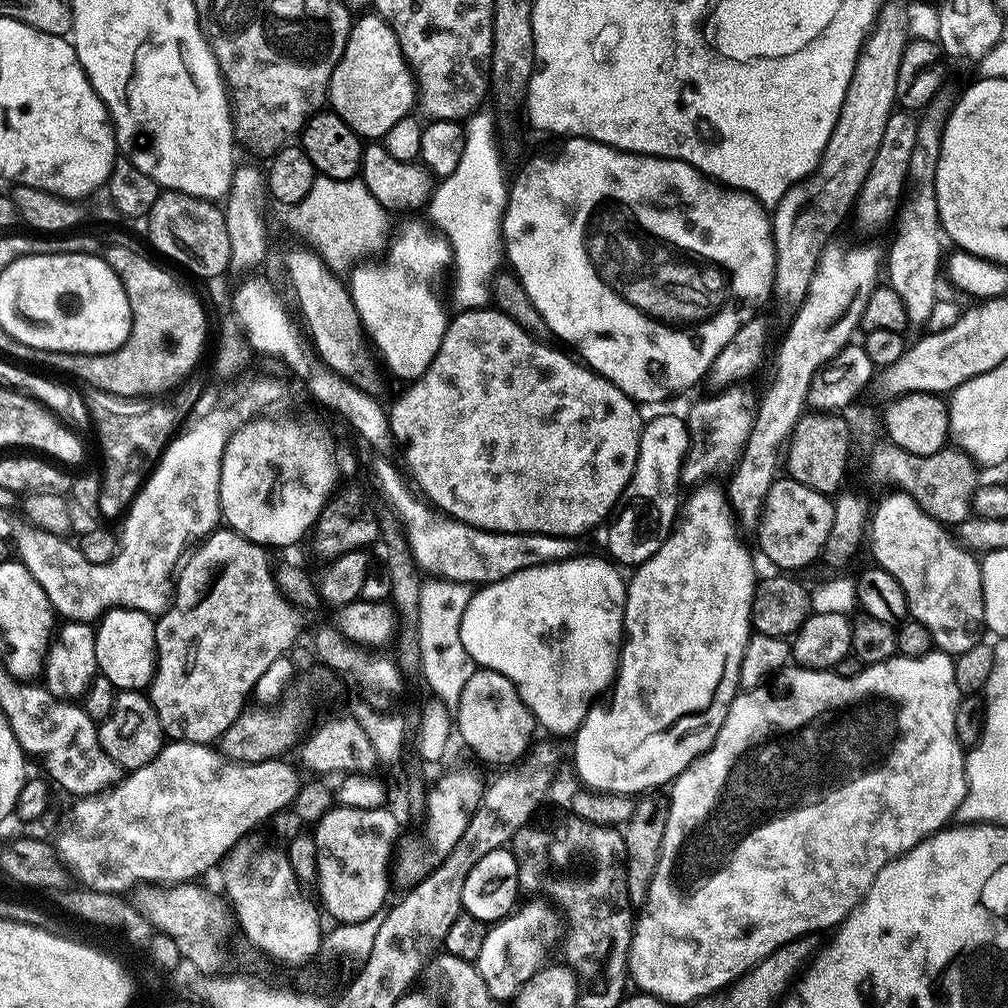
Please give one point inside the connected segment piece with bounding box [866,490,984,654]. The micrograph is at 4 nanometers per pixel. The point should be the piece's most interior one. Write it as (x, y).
(940, 578)

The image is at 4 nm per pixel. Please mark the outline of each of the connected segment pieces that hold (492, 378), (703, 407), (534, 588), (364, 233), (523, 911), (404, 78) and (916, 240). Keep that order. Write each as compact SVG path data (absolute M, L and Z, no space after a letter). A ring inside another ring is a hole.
M495 307L470 308L457 313L457 316L455 313L449 319L442 346L438 354L434 354L434 362L430 362L430 366L417 380L408 384L405 387L408 389L387 409L392 439L397 445L400 443L400 448L404 451L404 460L409 468L407 471L410 476L412 471L411 479L414 484L416 479L415 487L423 493L429 505L435 506L445 516L451 516L453 520L460 520L463 524L480 528L484 532L537 532L580 538L583 532L598 527L600 523L601 527L611 517L636 469L642 427L641 409L637 401L630 399L625 392L618 390L618 386L593 372L579 359L571 355L568 357L566 353L543 344L543 339L526 331L518 322L497 311Z
M738 386L721 387L713 396L698 401L686 412L688 452L684 455L684 465L680 471L681 481L685 485L696 486L701 482L711 481L708 480L711 476L731 473L742 458L754 426L758 396L748 388L734 387Z
M557 560L554 564L539 564L537 568L520 570L518 574L510 574L510 578L502 578L493 584L477 587L469 598L462 615L461 638L462 646L466 648L466 654L470 660L479 667L489 668L514 682L522 702L532 711L536 717L536 723L541 729L549 728L552 732L558 732L562 736L571 737L586 718L588 709L597 703L596 695L599 692L607 693L610 685L615 681L616 670L620 666L620 646L624 643L624 598L626 595L625 577L620 577L621 569L615 563L604 560Z
M317 175L314 186L302 202L291 209L292 224L297 232L318 253L321 260L333 270L340 270L347 260L362 258L371 248L380 244L384 236L384 216L380 203L366 190L359 178L335 180Z
M528 900L519 905L515 910L508 913L507 916L504 917L503 920L493 923L491 927L488 929L488 933L486 934L486 942L482 942L482 954L478 954L478 958L474 961L474 965L477 969L477 971L480 972L482 978L485 980L486 986L489 988L492 996L495 996L497 1000L501 1002L508 1002L513 999L513 997L516 996L518 989L521 987L521 985L525 984L528 979L531 978L532 975L534 975L535 972L539 971L541 968L543 968L546 964L546 961L548 959L548 951L551 950L552 947L555 946L556 943L561 943L562 940L562 932L560 936L560 924L558 921L556 921L556 916L554 913L552 913L552 908L550 905L547 904L544 900Z
M369 14L353 23L344 56L328 83L327 103L361 138L382 138L390 126L413 115L412 107L418 104L417 79L394 30L382 17Z
M932 186L921 190L906 206L898 232L886 254L886 276L892 287L906 306L909 323L915 327L925 325L930 311L938 299L938 258L940 256L939 212L936 190Z

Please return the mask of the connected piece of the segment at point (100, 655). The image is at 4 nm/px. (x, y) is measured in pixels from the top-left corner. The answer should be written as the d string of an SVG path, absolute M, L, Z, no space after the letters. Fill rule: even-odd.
M109 608L95 625L96 667L99 675L110 678L113 688L125 692L138 692L147 689L156 672L156 620L139 608Z

